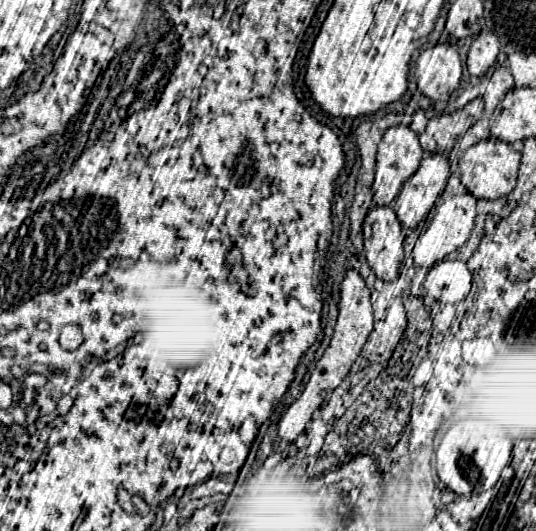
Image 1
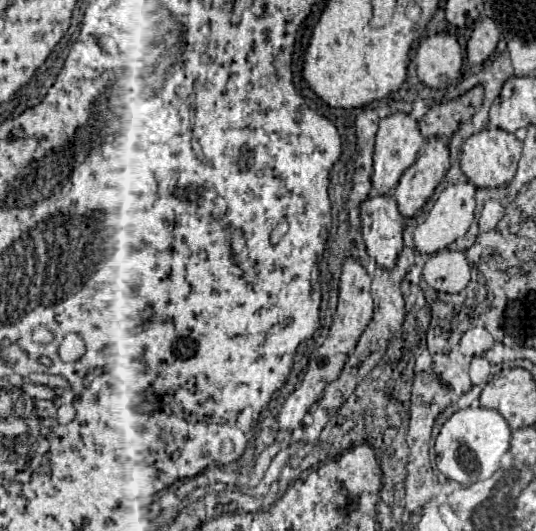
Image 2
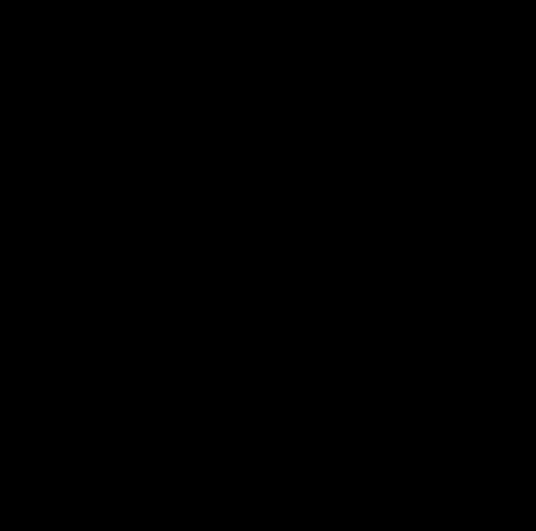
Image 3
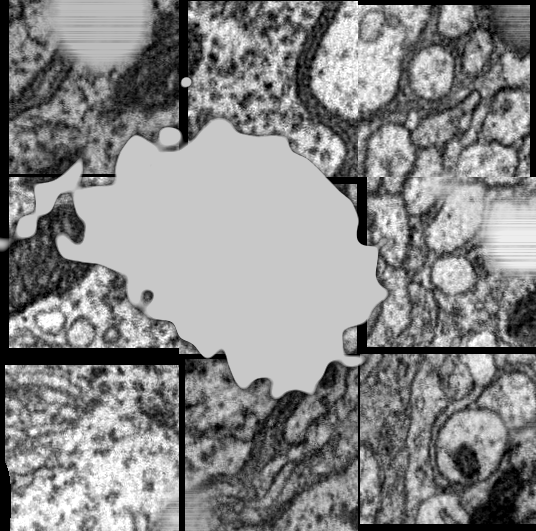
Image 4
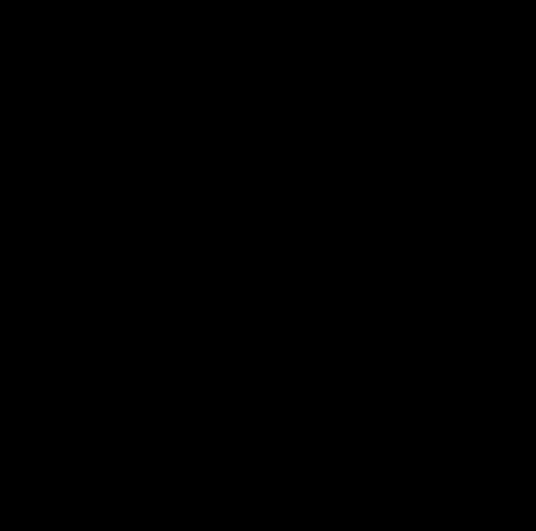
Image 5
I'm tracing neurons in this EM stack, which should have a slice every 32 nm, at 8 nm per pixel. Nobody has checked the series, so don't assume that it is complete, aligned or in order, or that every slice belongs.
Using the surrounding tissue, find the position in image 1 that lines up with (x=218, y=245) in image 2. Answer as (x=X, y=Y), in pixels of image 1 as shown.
(x=218, y=255)

